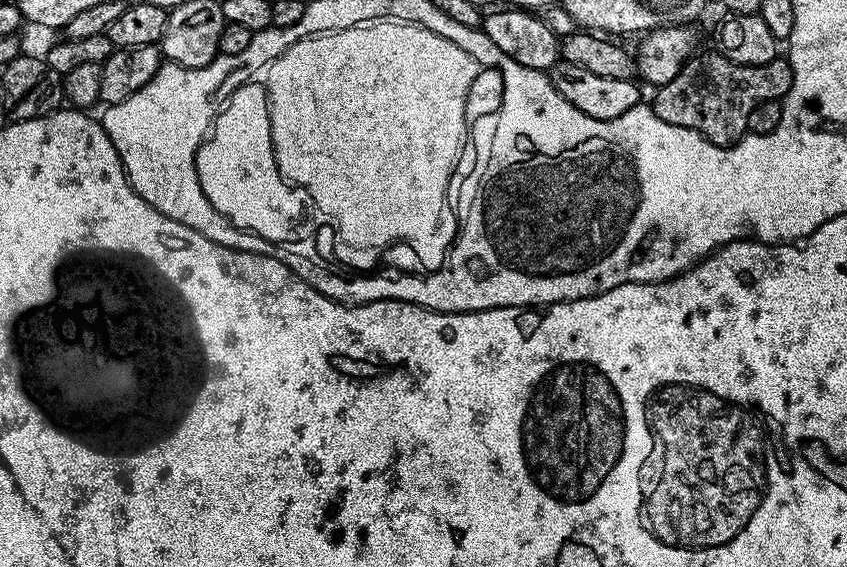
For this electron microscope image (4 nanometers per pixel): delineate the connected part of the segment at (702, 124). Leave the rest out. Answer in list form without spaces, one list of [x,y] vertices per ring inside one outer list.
[[[709,50],[701,56],[693,55],[678,75],[659,85],[650,107],[662,122],[686,126],[702,133],[710,142],[727,146],[738,143],[748,132],[748,119],[754,106],[767,100],[783,101],[791,85],[792,65],[787,59],[777,58],[762,66],[742,66],[730,62],[720,52]]]

